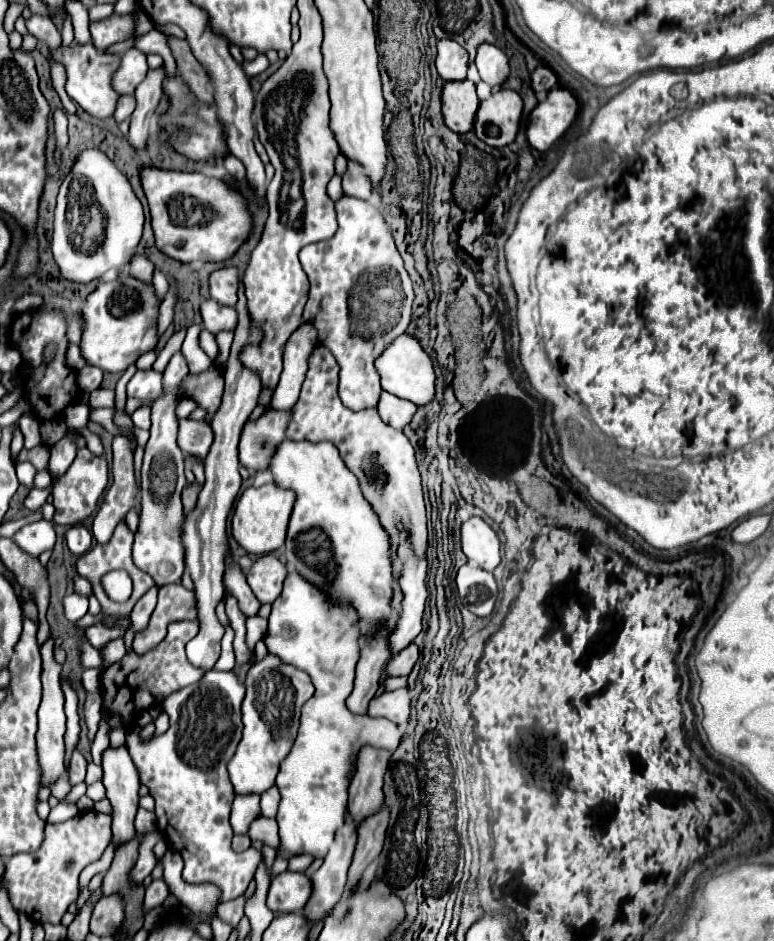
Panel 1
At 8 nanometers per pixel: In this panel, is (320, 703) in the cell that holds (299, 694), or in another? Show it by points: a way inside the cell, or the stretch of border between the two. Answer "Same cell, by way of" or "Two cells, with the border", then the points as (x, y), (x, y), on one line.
Two cells, with the border (296, 667), (310, 675), (315, 687), (313, 697), (308, 702), (305, 702), (305, 705), (302, 707), (300, 725)

